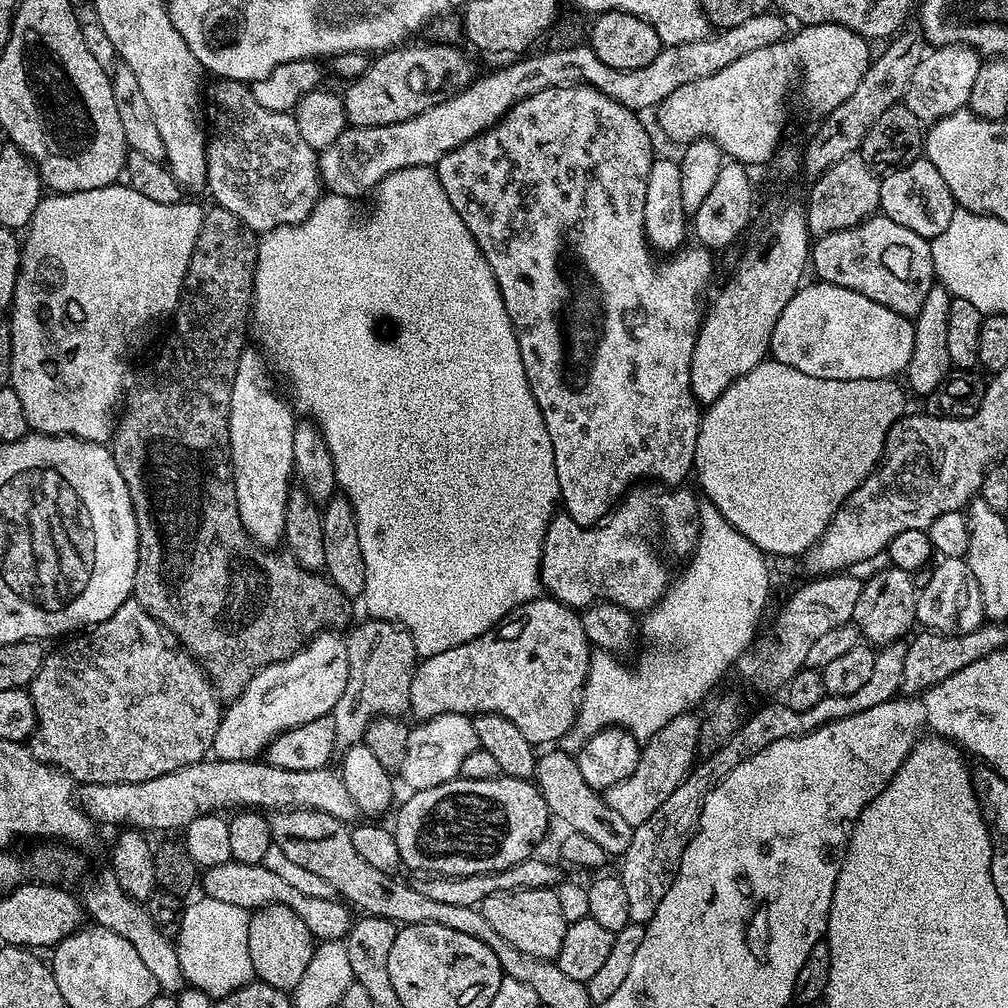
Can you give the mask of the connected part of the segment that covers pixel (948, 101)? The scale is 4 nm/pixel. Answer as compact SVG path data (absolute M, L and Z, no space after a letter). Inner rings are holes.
M963 46L947 48L933 47L914 70L910 86L906 90L902 103L910 109L921 122L935 122L944 116L961 111L970 98L970 89L974 87L974 77L982 63L980 53Z

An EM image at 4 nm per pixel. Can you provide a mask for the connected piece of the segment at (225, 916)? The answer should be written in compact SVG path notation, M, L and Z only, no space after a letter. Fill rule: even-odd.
M197 898L179 917L174 947L183 979L217 1000L251 983L255 977L248 942L251 915L249 911L220 900Z

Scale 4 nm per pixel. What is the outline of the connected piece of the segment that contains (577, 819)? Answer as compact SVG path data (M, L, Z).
M548 752L544 756L543 753L536 762L534 783L539 788L549 813L555 819L557 816L565 824L565 829L586 834L586 838L591 838L598 846L602 846L602 850L606 850L609 857L623 857L630 846L634 825L626 822L626 818L622 818L618 810L610 810L610 806L597 789L586 786L586 778L582 778L582 770L578 770L575 755Z

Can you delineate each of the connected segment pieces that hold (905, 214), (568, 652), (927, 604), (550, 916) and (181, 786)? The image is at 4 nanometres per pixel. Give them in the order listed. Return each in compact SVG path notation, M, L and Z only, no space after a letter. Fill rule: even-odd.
M919 158L894 168L880 181L879 211L890 222L898 222L898 226L906 226L906 230L914 230L922 239L931 242L938 234L950 226L950 218L954 218L958 205L950 194L950 186L946 186L942 174L927 158Z
M537 598L526 602L515 612L511 613L510 618L505 618L492 629L491 632L483 632L478 638L470 642L462 642L462 646L454 646L450 650L442 650L442 654L423 657L416 665L416 673L410 682L410 712L416 715L417 721L433 720L442 714L462 714L466 717L473 717L481 712L493 712L502 718L512 720L514 726L527 740L534 746L548 744L551 740L558 740L562 736L567 737L572 731L572 723L576 720L576 709L580 707L580 693L584 690L584 683L588 677L588 662L590 659L590 645L586 634L582 630L582 622L579 615L568 605L560 603L551 598Z
M946 556L941 564L928 576L928 581L916 594L916 624L921 629L938 632L942 636L961 636L973 632L985 623L982 610L982 594L974 574L970 574L967 559L958 556Z
M519 888L513 892L490 894L478 907L486 922L490 922L510 946L518 946L522 954L552 962L562 950L562 938L566 938L569 923L562 918L555 888Z
M215 758L199 760L146 782L83 785L78 792L78 806L97 825L124 824L120 826L147 830L149 833L168 832L171 828L183 830L190 822L194 822L194 818L220 810L222 806L249 806L254 810L309 808L345 822L351 821L351 816L358 812L354 798L350 798L346 791L339 771L331 767L318 770L282 770L259 759Z

